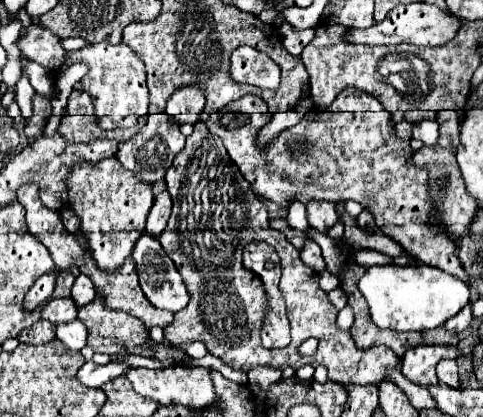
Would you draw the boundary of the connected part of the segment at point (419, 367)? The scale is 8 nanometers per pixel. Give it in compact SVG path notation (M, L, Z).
M416 346L402 358L402 374L418 386L436 386L436 364L442 358L456 358L454 346Z

